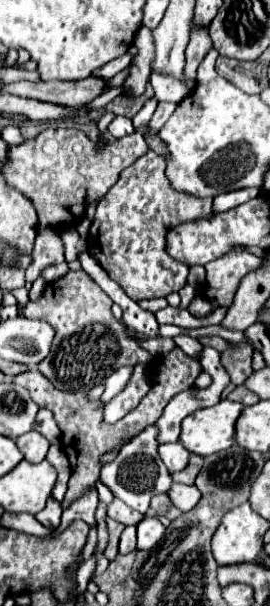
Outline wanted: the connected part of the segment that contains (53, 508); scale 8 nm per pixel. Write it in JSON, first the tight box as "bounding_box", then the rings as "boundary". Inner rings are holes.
{"bounding_box":[36,497,62,527],"boundary":[[[50,497],[50,501],[48,501],[46,505],[48,505],[48,507],[46,507],[44,511],[36,513],[36,519],[38,519],[42,525],[46,525],[46,527],[58,527],[58,525],[60,525],[60,515],[62,515],[60,503]]]}

